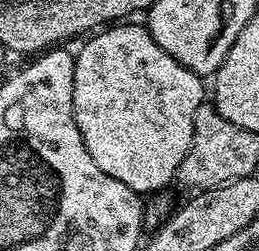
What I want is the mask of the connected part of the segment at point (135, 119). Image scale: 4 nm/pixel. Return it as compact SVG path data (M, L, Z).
M117 23L112 27L105 27L94 32L88 38L90 41L81 50L76 50L73 59L75 63L73 114L75 115L75 123L79 127L79 135L83 135L83 143L87 147L91 159L95 159L99 171L111 175L111 179L119 179L119 183L127 183L127 187L131 187L138 195L146 195L145 193L153 193L156 189L163 188L168 181L172 182L176 178L179 163L183 163L183 159L189 153L191 135L195 127L195 111L199 111L199 107L206 100L207 85L199 74L193 73L187 67L183 67L183 63L171 59L171 55L167 55L167 51L163 51L163 47L159 47L159 43L155 43L155 39L151 39L148 28L144 24L127 24L129 23Z

